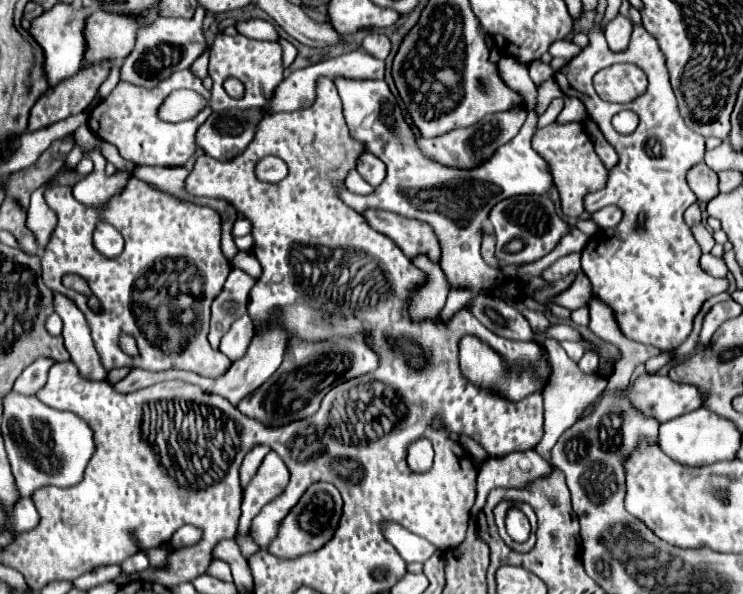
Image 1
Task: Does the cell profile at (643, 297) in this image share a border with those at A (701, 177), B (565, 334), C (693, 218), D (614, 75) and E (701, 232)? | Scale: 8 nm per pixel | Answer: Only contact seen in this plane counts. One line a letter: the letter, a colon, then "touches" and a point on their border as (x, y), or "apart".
A: touches (688, 184)
B: apart
C: touches (684, 212)
D: touches (619, 63)
E: touches (695, 240)

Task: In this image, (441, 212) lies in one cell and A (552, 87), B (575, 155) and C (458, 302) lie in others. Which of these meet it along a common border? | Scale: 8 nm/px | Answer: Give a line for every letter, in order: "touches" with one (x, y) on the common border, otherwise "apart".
A: touches (536, 102)
B: touches (541, 157)
C: touches (465, 287)

